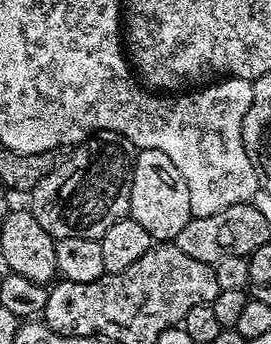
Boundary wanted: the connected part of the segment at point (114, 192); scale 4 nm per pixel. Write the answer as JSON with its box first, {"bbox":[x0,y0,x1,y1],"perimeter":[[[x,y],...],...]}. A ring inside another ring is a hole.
{"bbox":[31,129,135,239],"perimeter":[[[98,129],[70,153],[73,154],[66,161],[64,158],[46,177],[39,179],[37,186],[31,190],[31,198],[33,197],[31,211],[35,219],[39,219],[43,231],[47,231],[54,239],[62,237],[100,239],[107,231],[107,227],[111,227],[111,223],[119,223],[124,217],[129,216],[135,146],[115,131]]]}

